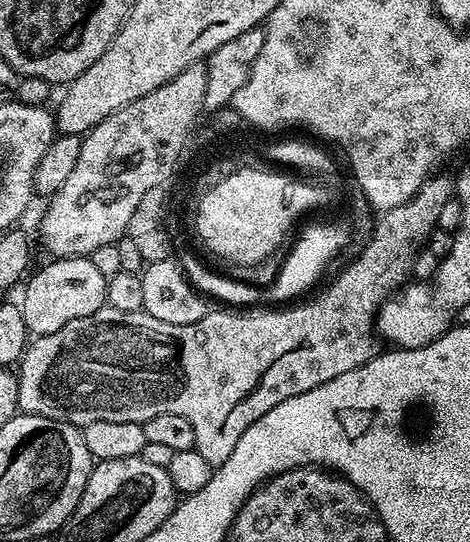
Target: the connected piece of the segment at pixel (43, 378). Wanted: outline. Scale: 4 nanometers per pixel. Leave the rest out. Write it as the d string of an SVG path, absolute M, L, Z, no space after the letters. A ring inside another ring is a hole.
M440 171L424 181L422 187L418 187L416 194L406 203L393 209L383 210L377 216L380 218L377 219L376 226L372 229L372 238L365 243L364 250L333 279L332 286L321 297L316 297L313 301L306 302L305 305L296 303L291 307L264 307L259 311L233 311L228 307L216 307L218 309L213 313L212 310L205 312L204 317L198 319L198 323L186 323L185 325L162 323L162 319L154 319L154 315L143 311L127 313L105 307L94 311L94 315L86 315L82 319L74 319L74 323L66 323L66 327L62 327L50 335L36 337L27 346L18 362L18 372L16 373L17 410L30 415L42 415L46 419L65 421L77 427L83 427L102 419L110 419L110 423L134 423L135 421L143 423L146 419L154 419L154 415L182 415L182 419L186 419L190 423L190 427L194 427L195 449L206 458L206 463L210 463L213 467L226 463L226 459L230 459L230 451L234 451L234 447L238 447L238 439L242 439L242 435L246 435L248 428L254 423L258 423L258 419L262 419L262 415L266 415L266 411L270 411L270 407L278 407L278 403L282 403L294 395L302 395L314 387L330 383L330 379L338 379L338 375L346 375L346 371L354 371L367 363L371 357L377 356L377 338L374 336L376 313L381 305L409 280L416 254L425 248L428 236L438 228L438 218L442 216L442 207L446 207L446 203L453 200L453 197L453 178L451 176L448 178L444 171Z

